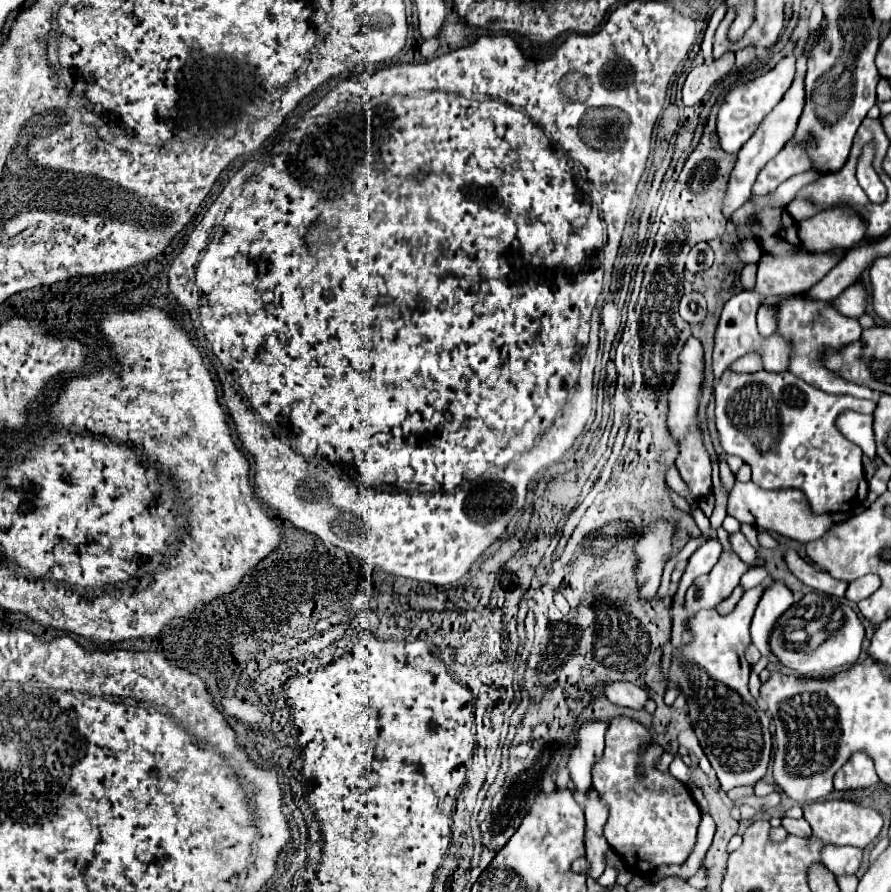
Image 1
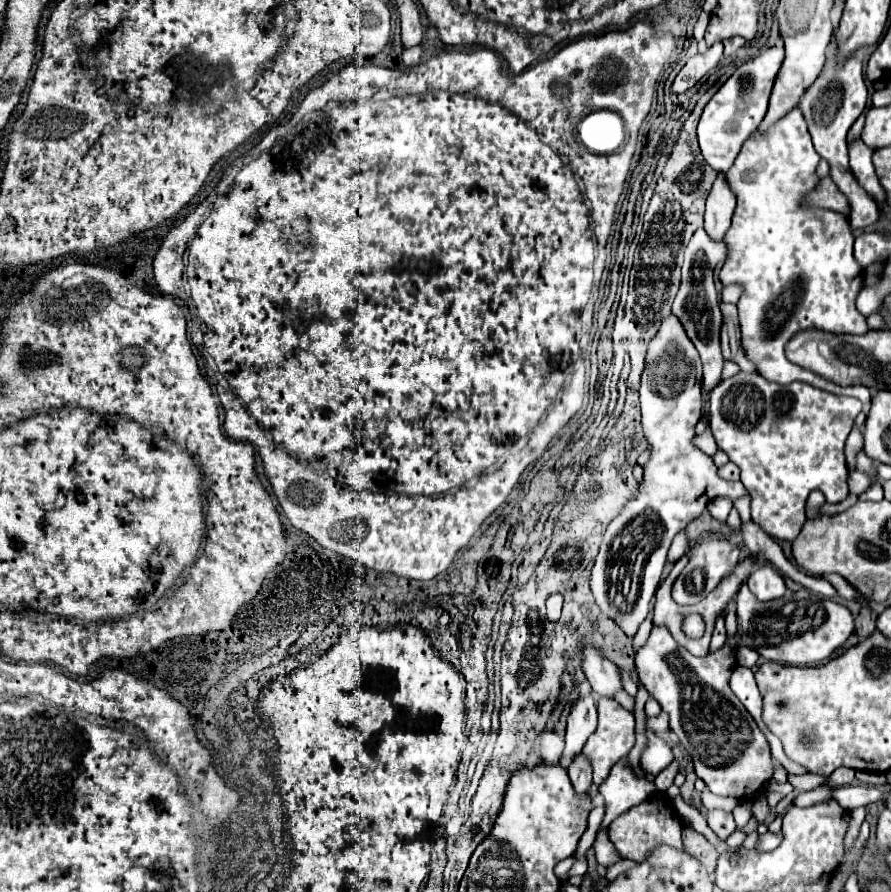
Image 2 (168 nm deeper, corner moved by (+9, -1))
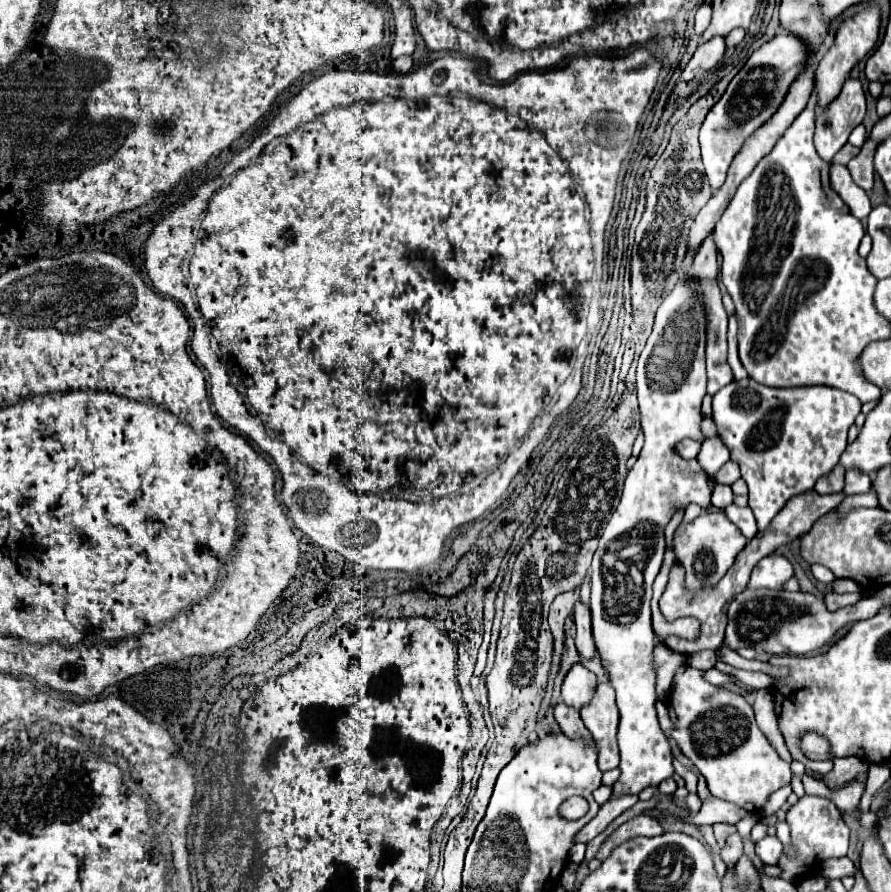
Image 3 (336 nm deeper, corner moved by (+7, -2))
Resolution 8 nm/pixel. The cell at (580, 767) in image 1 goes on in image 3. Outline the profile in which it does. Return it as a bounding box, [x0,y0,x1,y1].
[561,663,597,711]

